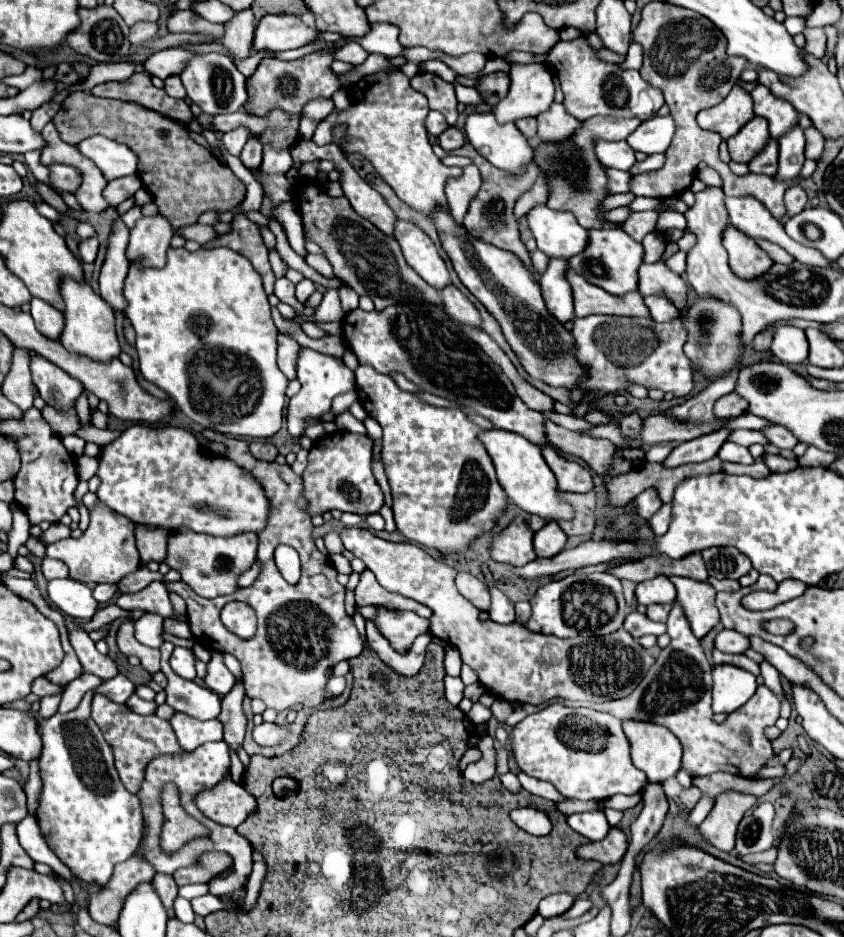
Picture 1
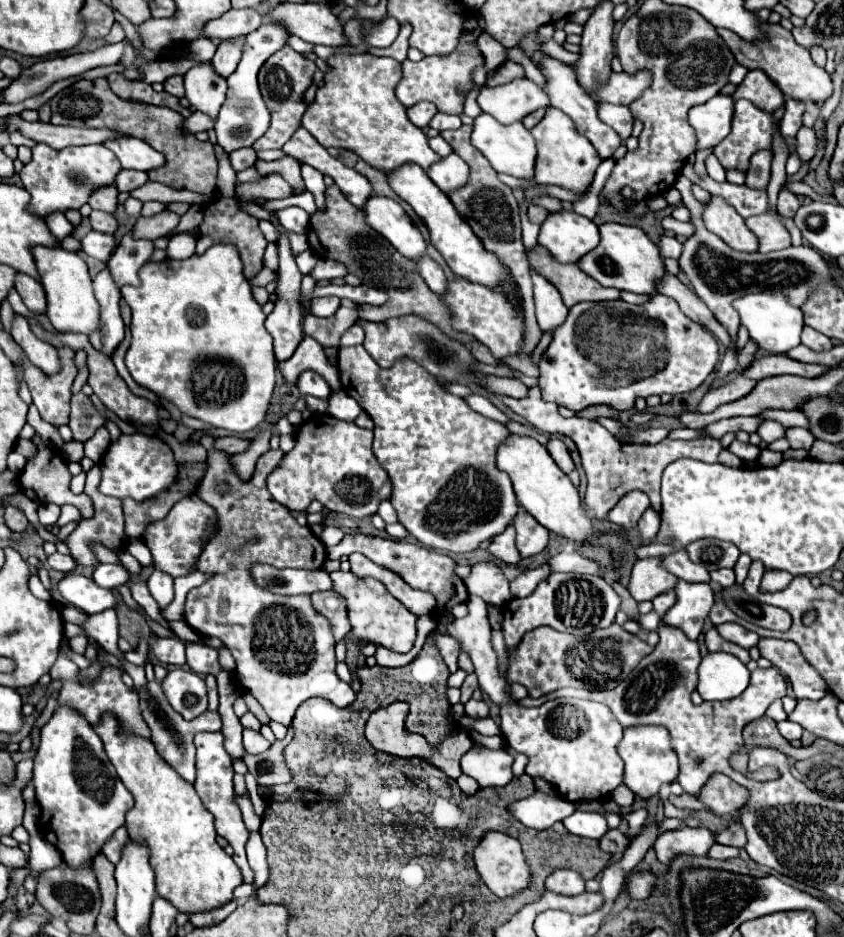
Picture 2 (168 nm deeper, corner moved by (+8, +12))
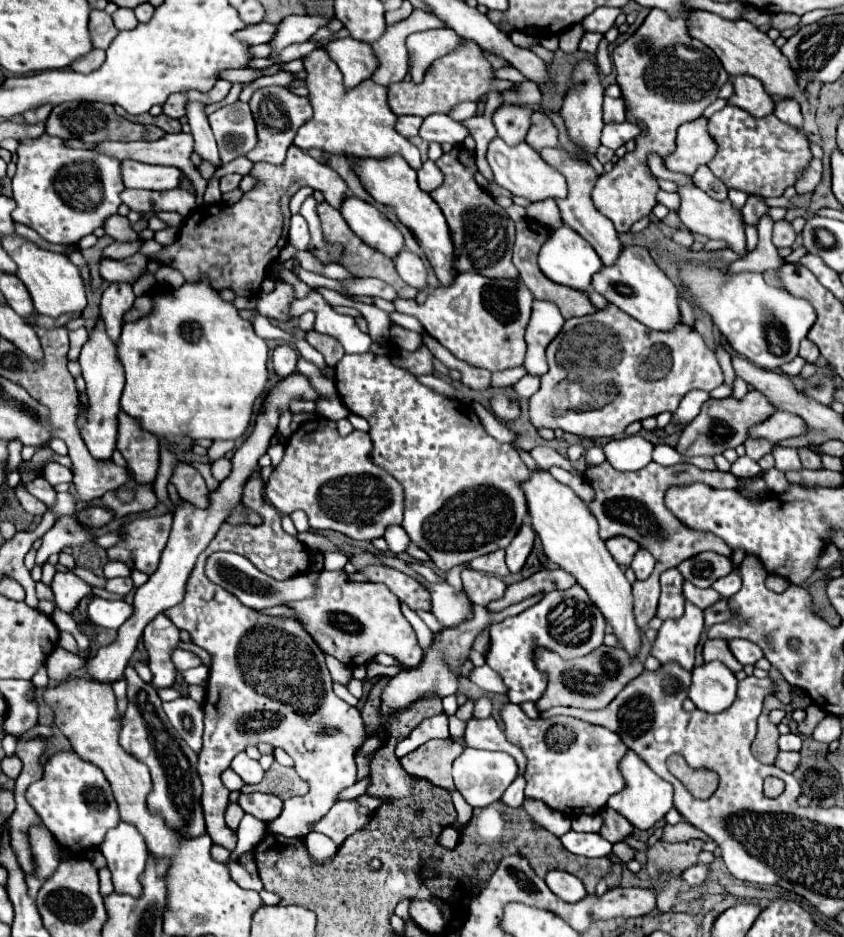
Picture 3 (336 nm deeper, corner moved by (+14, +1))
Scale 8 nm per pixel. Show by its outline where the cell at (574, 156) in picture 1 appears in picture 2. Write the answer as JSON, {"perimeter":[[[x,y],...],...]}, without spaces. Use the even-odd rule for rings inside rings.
{"perimeter":[[[603,102],[599,106],[599,118],[611,126],[615,132],[631,132],[633,128],[633,116],[627,106],[613,106]]]}

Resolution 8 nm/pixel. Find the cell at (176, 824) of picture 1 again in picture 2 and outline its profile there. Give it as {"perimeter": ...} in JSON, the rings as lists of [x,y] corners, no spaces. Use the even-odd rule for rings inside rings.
{"perimeter":[[[103,714],[91,728],[103,740],[117,776],[135,798],[135,806],[127,812],[125,826],[131,838],[147,842],[151,850],[157,894],[185,914],[211,912],[231,902],[233,890],[243,884],[243,876],[233,858],[215,842],[213,814],[201,804],[195,788],[179,780],[179,774],[159,760],[149,738],[125,732],[115,714]]]}

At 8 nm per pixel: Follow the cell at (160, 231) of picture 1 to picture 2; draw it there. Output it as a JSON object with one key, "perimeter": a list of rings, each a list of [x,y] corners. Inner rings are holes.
{"perimeter":[[[129,234],[123,236],[123,240],[119,242],[119,248],[115,250],[115,254],[111,256],[111,260],[107,262],[107,266],[111,268],[111,278],[115,280],[115,284],[119,288],[123,286],[133,286],[139,284],[139,268],[151,258],[153,254],[153,242],[151,240],[135,240]]]}

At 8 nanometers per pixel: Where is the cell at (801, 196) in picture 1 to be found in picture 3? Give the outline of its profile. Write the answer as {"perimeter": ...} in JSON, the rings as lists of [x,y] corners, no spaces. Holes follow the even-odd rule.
{"perimeter":[[[781,219],[775,223],[775,227],[773,227],[773,245],[775,247],[791,247],[795,243],[795,239],[797,239],[797,233],[793,231],[789,221]]]}

